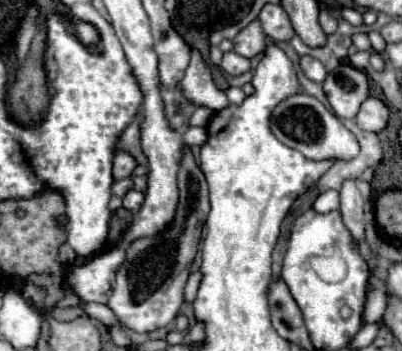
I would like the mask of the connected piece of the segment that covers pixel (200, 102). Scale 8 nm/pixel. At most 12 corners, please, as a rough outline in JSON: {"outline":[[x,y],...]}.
{"outline":[[192,49],[178,83],[188,103],[220,111],[228,105],[206,63]]}

